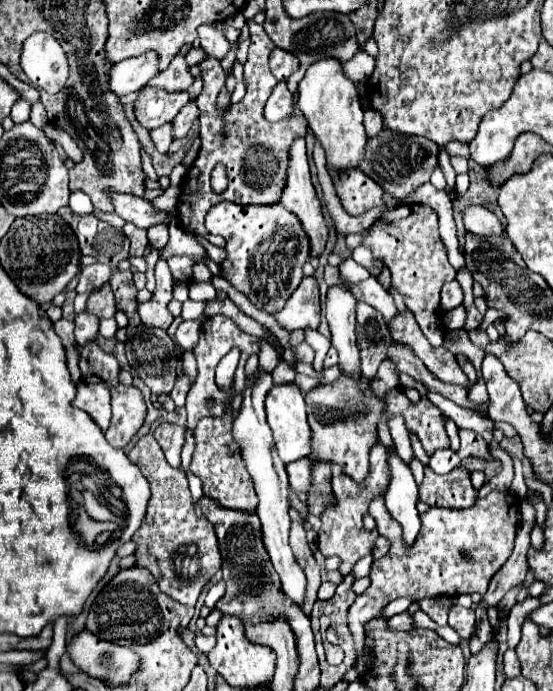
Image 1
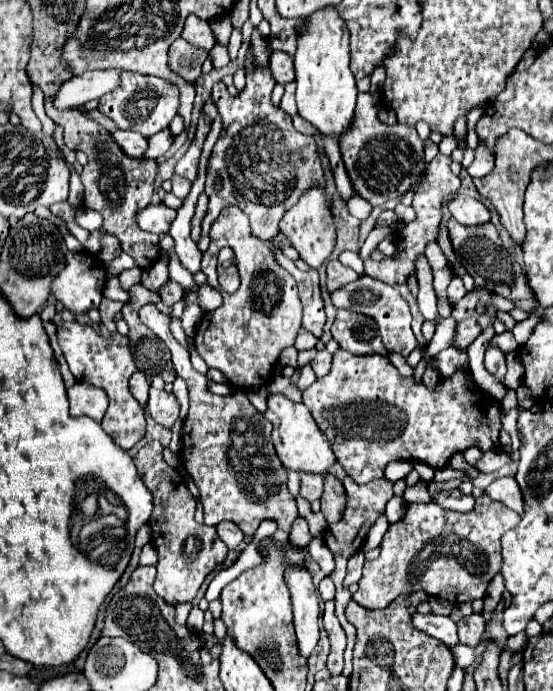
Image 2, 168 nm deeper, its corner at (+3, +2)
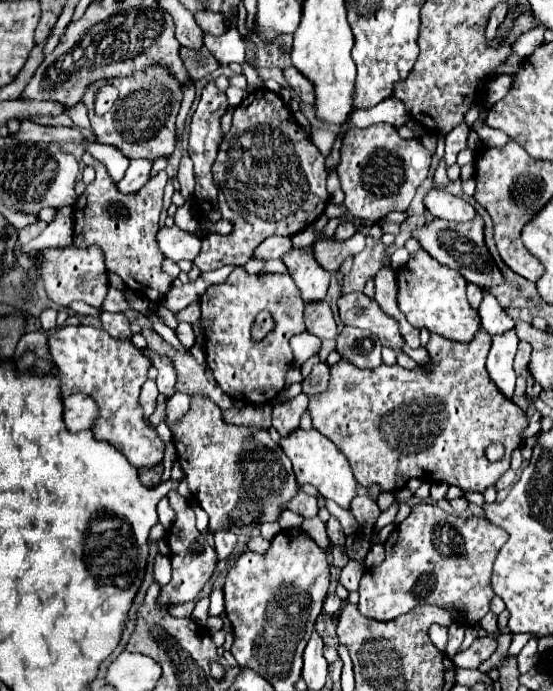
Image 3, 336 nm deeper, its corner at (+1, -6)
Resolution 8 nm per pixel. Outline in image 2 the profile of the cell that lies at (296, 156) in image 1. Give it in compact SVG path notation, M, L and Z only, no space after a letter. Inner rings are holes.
M308 189L308 193L304 193L304 197L300 197L300 201L280 221L280 233L292 243L300 259L304 259L312 269L318 269L328 259L336 243L334 219L324 203L324 189Z

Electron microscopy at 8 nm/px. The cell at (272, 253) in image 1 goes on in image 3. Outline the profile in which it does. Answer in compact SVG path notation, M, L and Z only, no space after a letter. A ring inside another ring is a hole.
M236 267L226 283L212 285L200 297L202 317L210 317L212 325L204 331L206 365L214 373L214 379L224 393L236 401L248 405L270 403L284 387L284 375L292 367L294 355L290 349L290 337L304 333L304 301L298 297L298 287L290 275L258 273L248 275L242 267ZM260 311L268 311L274 319L274 329L262 341L252 339L252 325Z

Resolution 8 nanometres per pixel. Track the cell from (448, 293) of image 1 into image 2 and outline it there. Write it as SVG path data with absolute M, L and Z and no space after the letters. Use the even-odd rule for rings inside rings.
M454 277L452 283L448 285L448 301L454 305L454 303L458 303L464 295L466 295L466 289L464 289L462 279L460 279L460 277Z

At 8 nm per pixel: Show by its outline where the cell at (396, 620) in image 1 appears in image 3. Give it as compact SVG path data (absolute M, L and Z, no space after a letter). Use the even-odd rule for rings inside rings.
M452 623L448 627L448 645L444 649L444 653L452 659L458 651L460 651L460 645L464 641L464 625L458 625L458 623Z

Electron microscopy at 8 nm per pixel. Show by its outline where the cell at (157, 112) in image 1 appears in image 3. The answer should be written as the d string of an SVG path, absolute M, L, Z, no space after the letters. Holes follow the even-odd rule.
M150 67L130 77L100 80L87 89L81 102L88 107L92 131L96 133L96 139L100 143L116 145L130 159L158 159L164 155L172 155L176 145L174 121L182 103L182 85L174 77L170 77L168 69ZM104 85L114 85L118 89L118 101L106 115L100 117L94 113L94 99L98 89Z

